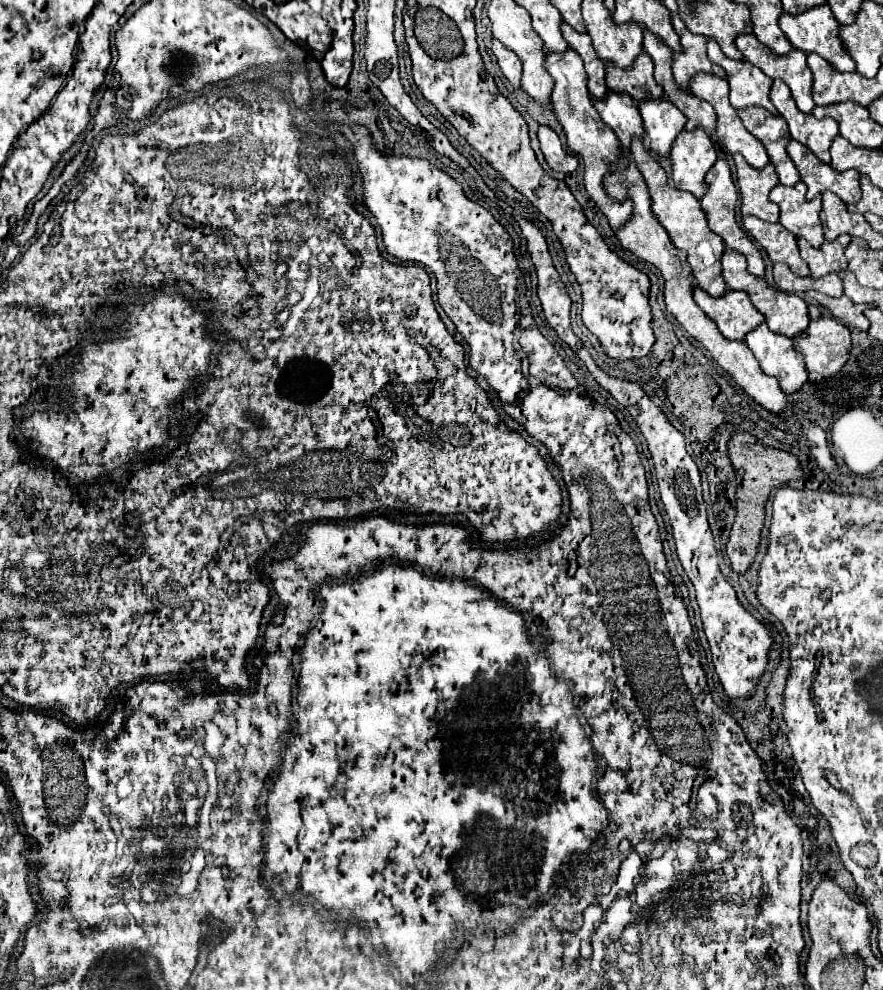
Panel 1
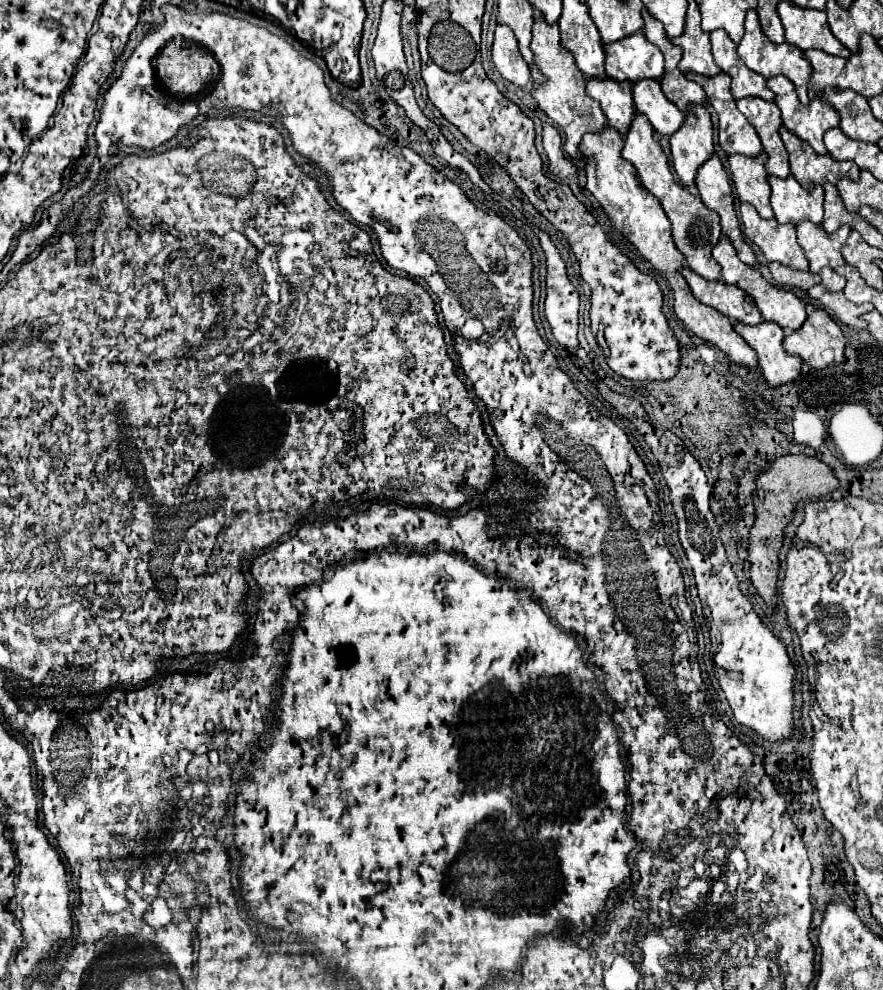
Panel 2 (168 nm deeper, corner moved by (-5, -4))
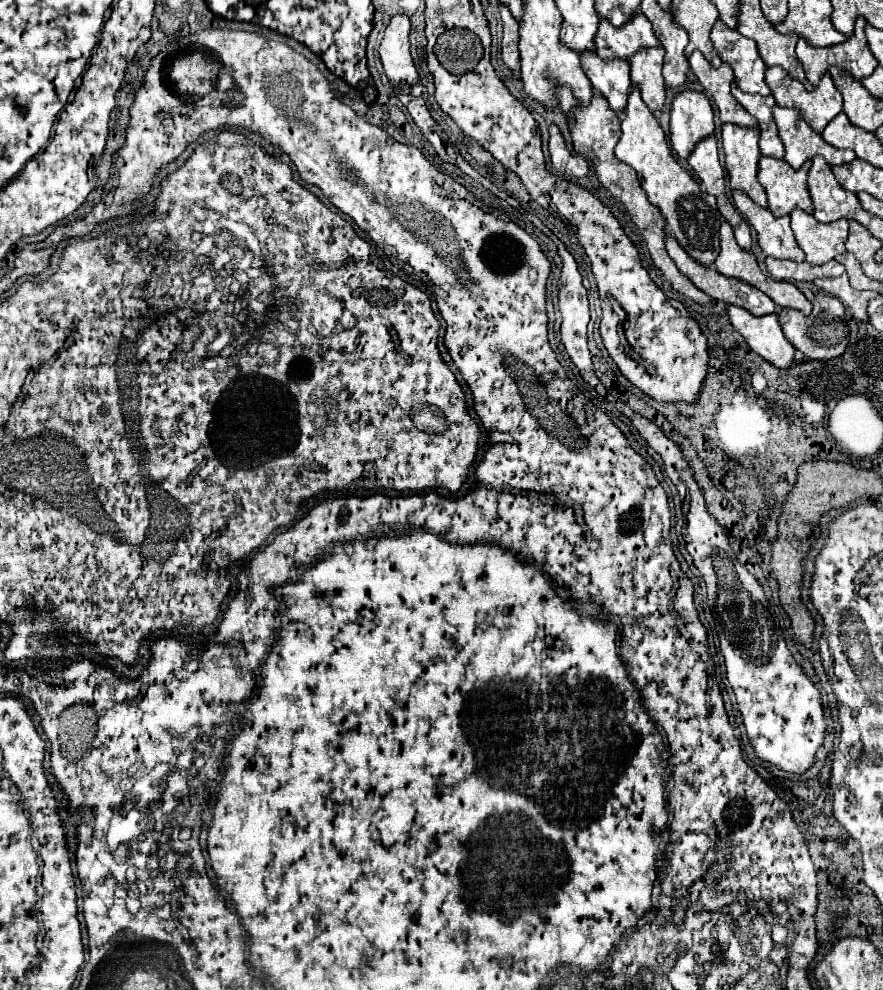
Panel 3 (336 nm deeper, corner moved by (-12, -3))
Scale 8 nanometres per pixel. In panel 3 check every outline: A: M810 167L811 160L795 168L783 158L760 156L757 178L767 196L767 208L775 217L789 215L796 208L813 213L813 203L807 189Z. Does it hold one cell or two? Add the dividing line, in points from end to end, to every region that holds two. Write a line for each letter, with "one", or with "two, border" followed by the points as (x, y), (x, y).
A: one

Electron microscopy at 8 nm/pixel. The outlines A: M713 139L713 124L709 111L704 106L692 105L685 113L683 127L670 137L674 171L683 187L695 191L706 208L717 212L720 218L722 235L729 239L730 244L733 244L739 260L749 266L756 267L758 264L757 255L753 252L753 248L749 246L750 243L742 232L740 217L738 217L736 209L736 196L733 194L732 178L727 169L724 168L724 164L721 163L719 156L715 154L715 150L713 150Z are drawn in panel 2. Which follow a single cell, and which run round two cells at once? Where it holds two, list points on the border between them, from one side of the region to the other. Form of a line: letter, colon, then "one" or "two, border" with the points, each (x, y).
A: two, border (714, 152), (696, 172), (695, 190)

